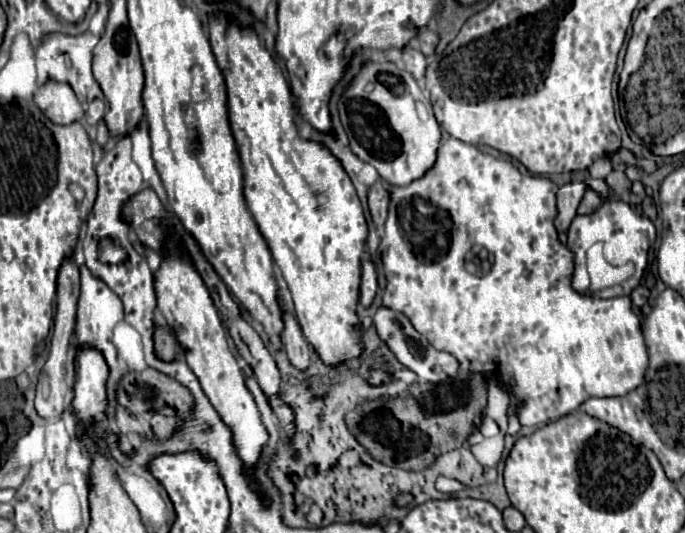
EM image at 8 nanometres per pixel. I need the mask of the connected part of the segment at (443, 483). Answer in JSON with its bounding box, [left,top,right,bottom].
[436,476,462,494]

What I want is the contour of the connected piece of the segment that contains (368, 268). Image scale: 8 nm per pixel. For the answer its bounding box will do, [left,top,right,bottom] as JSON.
[360,258,378,308]

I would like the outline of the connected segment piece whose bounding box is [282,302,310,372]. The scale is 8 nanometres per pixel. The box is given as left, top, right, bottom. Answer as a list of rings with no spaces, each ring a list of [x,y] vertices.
[[[282,302],[284,308],[284,316],[286,316],[286,328],[284,328],[284,344],[286,344],[286,356],[288,362],[298,370],[298,372],[306,372],[310,366],[310,344],[306,344],[302,330],[298,328],[298,322],[294,320],[294,316],[290,314],[290,310],[286,308],[286,304]]]

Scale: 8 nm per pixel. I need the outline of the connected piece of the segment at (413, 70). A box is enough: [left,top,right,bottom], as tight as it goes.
[402,46,426,80]

